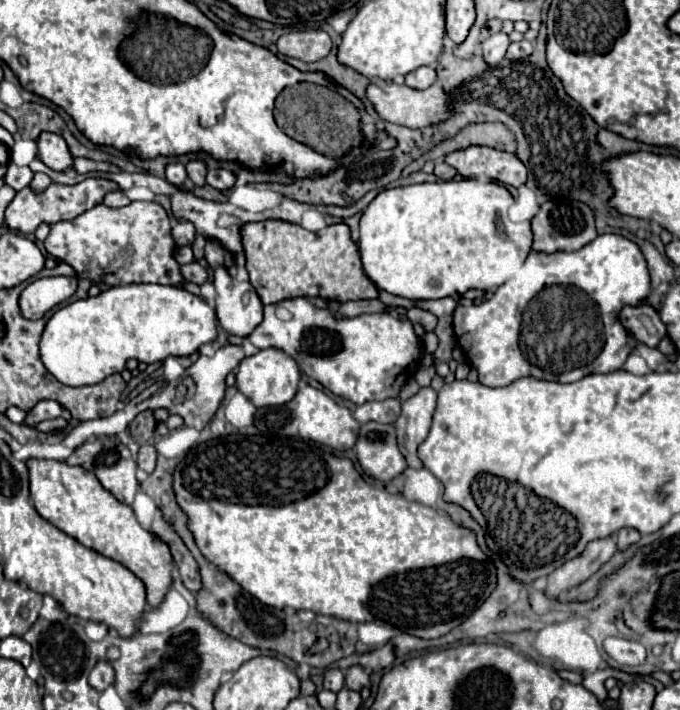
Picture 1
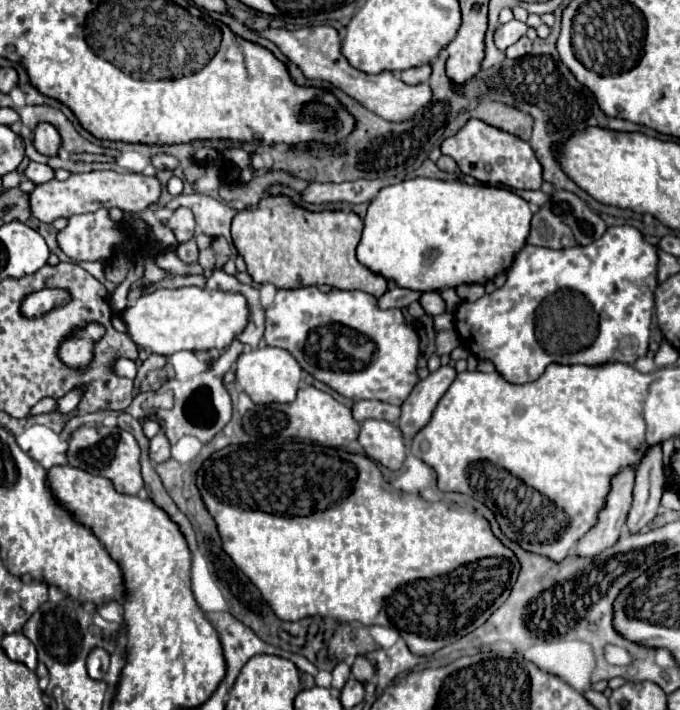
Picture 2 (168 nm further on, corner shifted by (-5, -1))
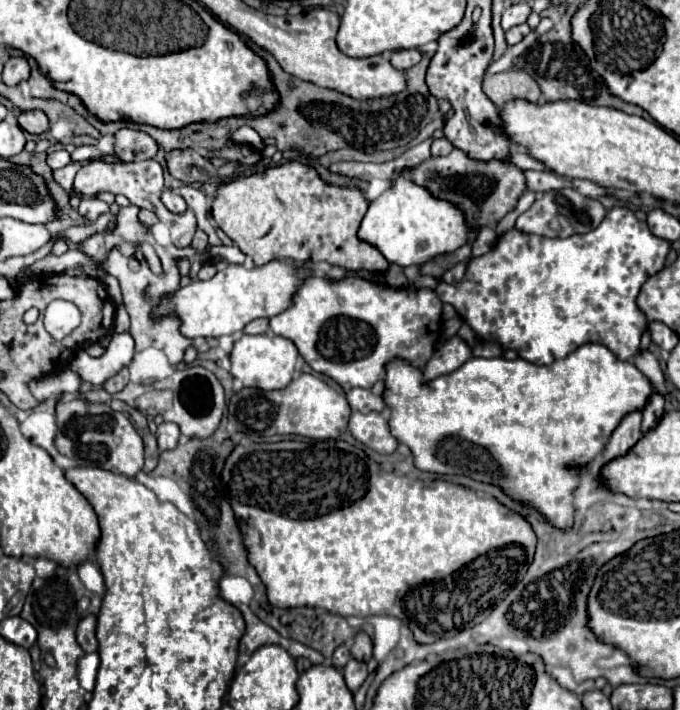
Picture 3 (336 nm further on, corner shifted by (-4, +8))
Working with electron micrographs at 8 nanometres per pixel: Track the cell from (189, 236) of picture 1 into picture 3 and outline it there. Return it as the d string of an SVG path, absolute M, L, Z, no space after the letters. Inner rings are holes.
M167 188L161 192L161 202L167 206L167 210L171 210L171 212L175 212L175 214L181 214L181 212L187 210L185 200L183 200L177 192L167 190Z

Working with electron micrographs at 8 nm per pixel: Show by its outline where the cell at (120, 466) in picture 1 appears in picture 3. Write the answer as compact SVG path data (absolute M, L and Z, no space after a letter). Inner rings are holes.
M81 398L59 400L55 406L55 418L57 418L55 446L63 456L77 460L79 466L103 468L117 474L125 474L129 478L133 478L143 468L141 436L121 412L113 412L107 404L99 402L89 404Z

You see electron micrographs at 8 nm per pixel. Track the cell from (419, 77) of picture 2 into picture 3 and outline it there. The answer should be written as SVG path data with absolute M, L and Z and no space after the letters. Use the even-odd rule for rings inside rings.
M395 50L391 52L389 62L397 68L397 70L407 70L411 66L415 66L421 60L419 50Z

